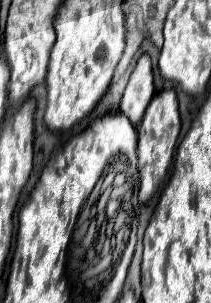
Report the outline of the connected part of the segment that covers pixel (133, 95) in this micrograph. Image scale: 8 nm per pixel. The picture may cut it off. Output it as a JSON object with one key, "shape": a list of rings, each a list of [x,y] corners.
{"shape":[[[142,54],[136,62],[136,68],[128,80],[128,86],[124,90],[120,110],[128,116],[128,120],[138,126],[146,106],[150,104],[154,96],[154,82],[152,82],[152,68],[148,54]]]}

